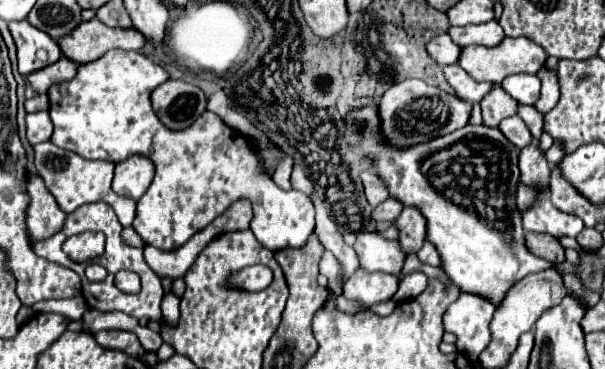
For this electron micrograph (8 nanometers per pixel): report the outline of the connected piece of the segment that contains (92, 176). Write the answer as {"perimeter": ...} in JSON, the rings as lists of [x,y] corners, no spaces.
{"perimeter":[[[51,141],[39,143],[33,147],[35,149],[35,165],[39,175],[43,177],[47,189],[51,191],[51,195],[57,199],[57,205],[65,211],[65,213],[73,213],[75,209],[79,209],[81,205],[87,203],[95,203],[95,201],[105,201],[113,207],[113,211],[117,213],[117,219],[121,221],[123,227],[129,227],[135,219],[135,201],[127,199],[127,197],[119,197],[113,189],[111,189],[111,177],[113,177],[113,167],[115,163],[111,161],[89,161],[79,157],[73,151],[65,151],[57,145],[53,145]]]}

